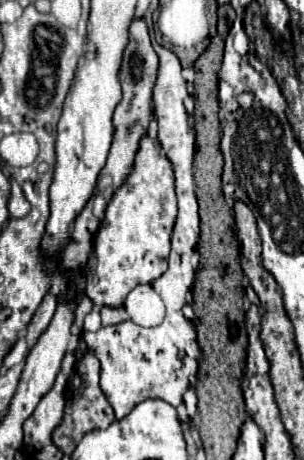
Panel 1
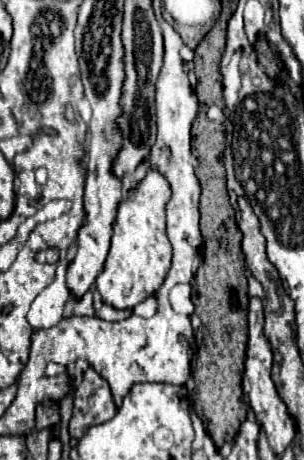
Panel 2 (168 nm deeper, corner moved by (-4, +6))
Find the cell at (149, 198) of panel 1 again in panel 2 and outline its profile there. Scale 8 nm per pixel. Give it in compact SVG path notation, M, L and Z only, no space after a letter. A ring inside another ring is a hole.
M151 170L137 184L135 192L131 192L119 204L113 224L111 248L105 266L95 280L95 288L101 294L103 302L113 306L115 310L131 310L147 296L153 296L161 288L171 268L171 242L165 234L165 204L169 196L171 188L167 180L159 172Z

